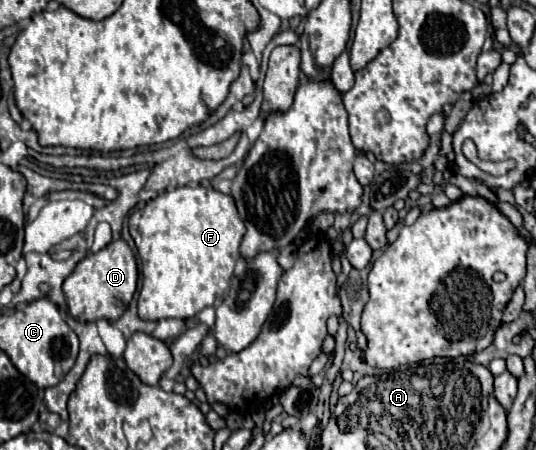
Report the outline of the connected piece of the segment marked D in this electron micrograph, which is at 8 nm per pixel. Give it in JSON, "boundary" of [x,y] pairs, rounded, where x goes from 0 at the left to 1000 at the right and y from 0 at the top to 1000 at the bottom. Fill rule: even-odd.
{"boundary":[[[216,531],[216,536],[201,540],[194,553],[187,553],[183,562],[160,567],[142,589],[142,602],[134,602],[134,611],[127,611],[127,620],[119,620],[116,647],[123,656],[127,691],[138,709],[157,713],[157,718],[179,713],[179,709],[216,713],[231,696],[235,678],[246,669],[256,624],[257,593],[250,562],[231,531]]]}

